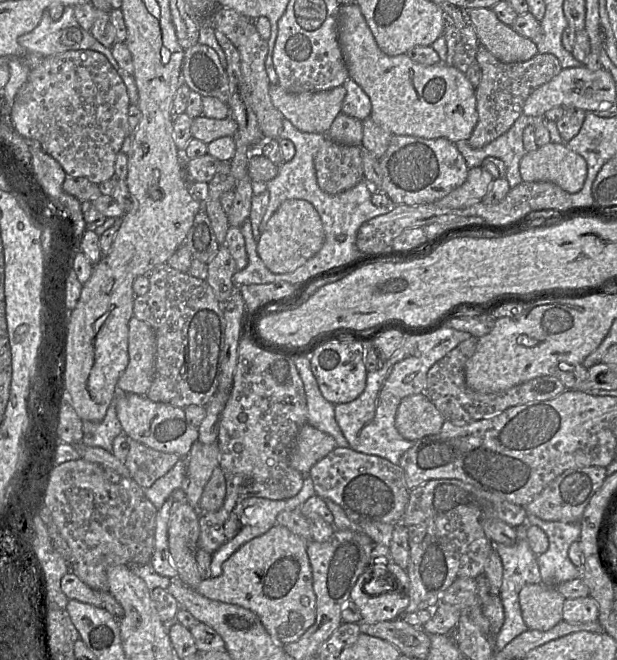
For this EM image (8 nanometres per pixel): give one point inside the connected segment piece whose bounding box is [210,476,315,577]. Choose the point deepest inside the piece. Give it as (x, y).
(257, 515)

